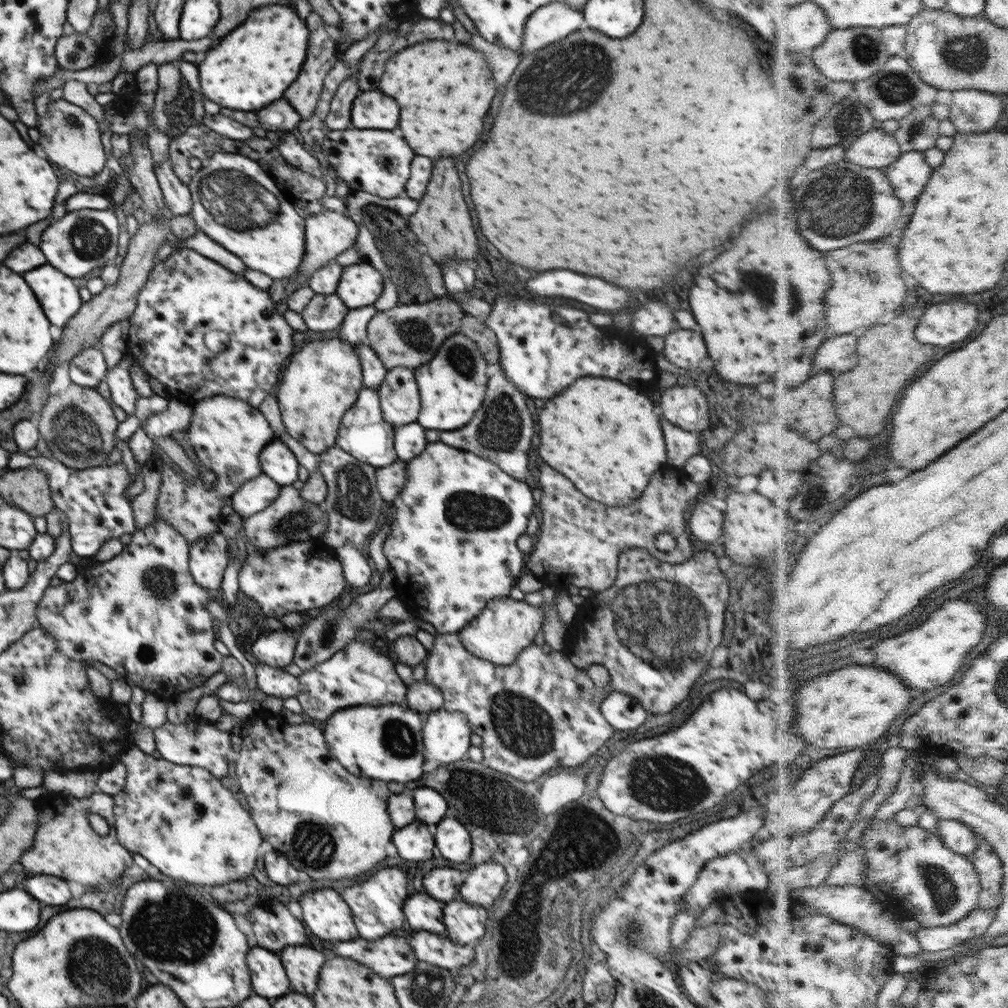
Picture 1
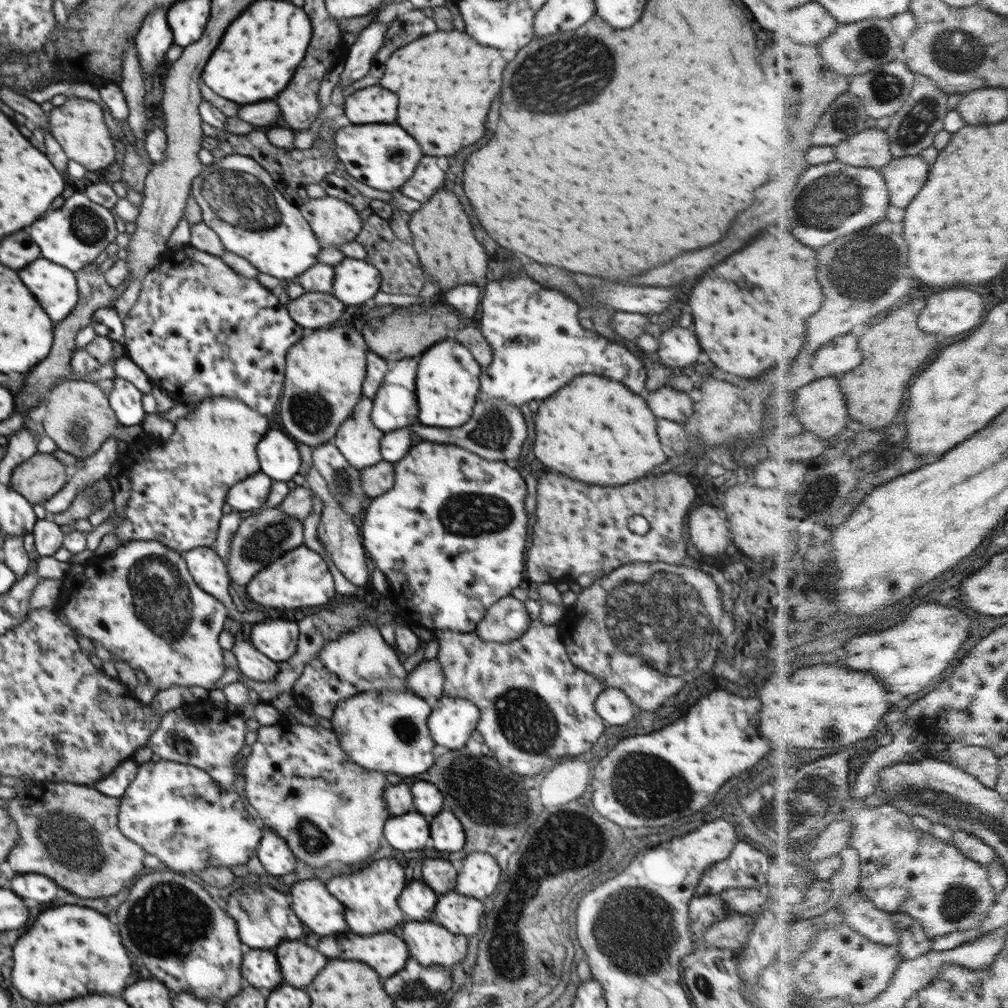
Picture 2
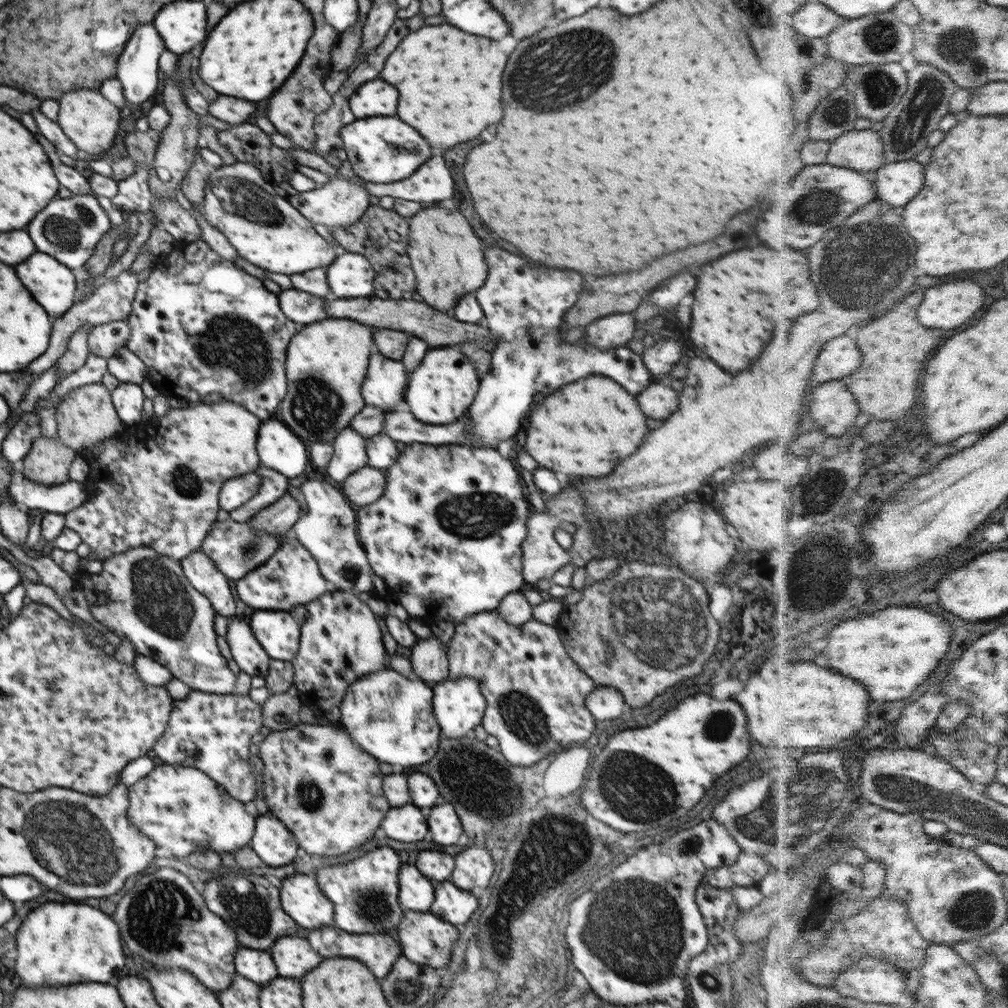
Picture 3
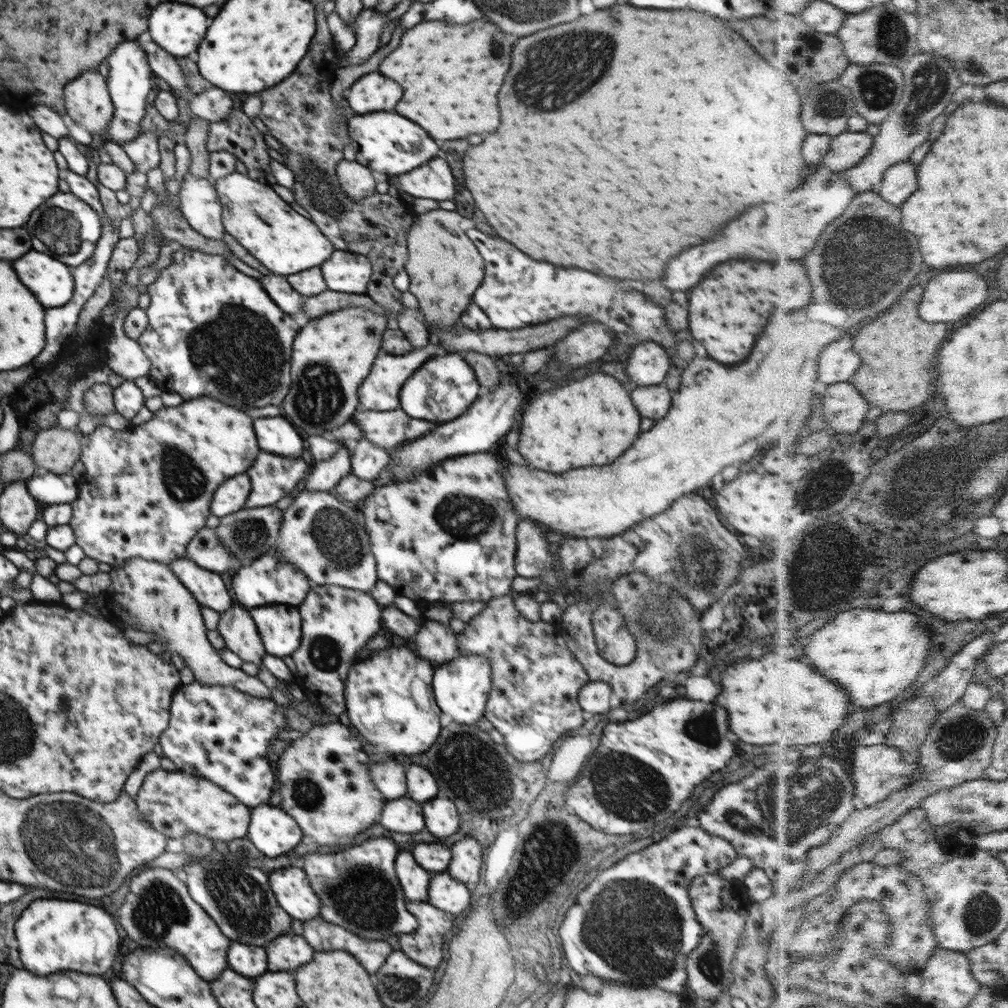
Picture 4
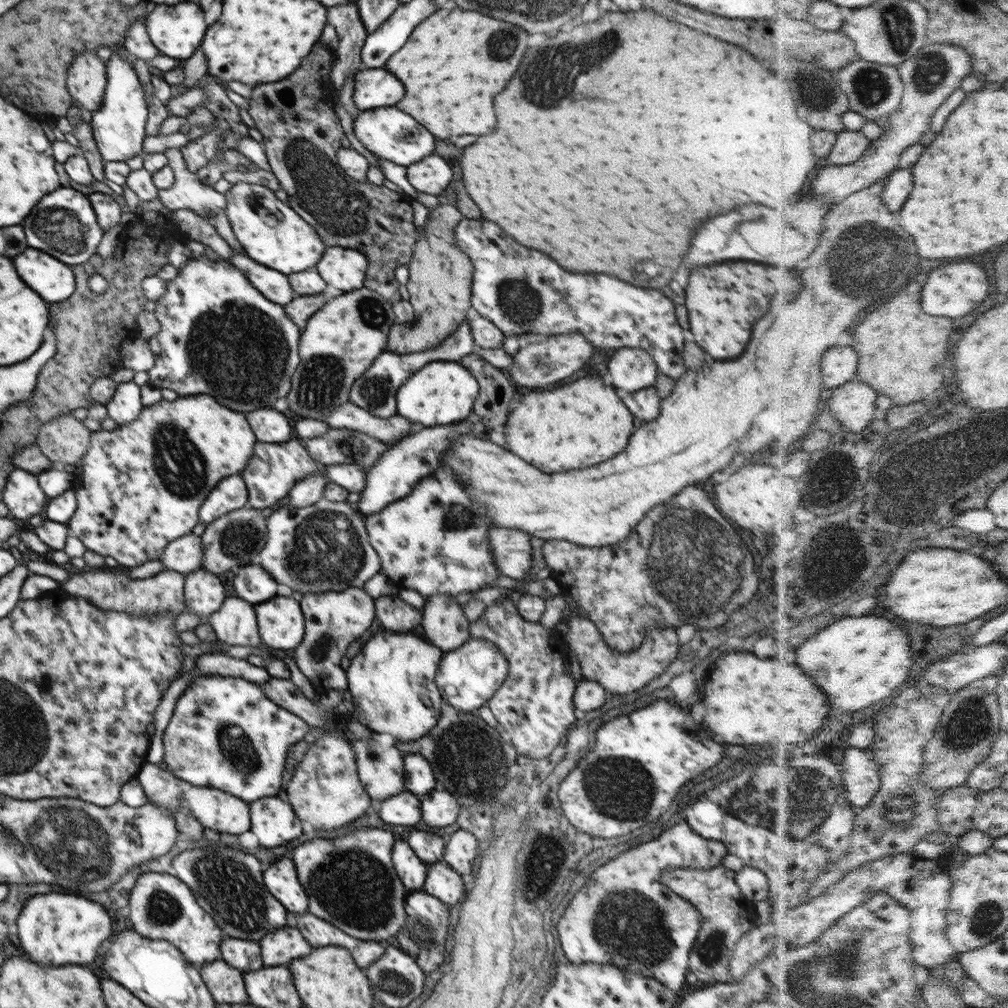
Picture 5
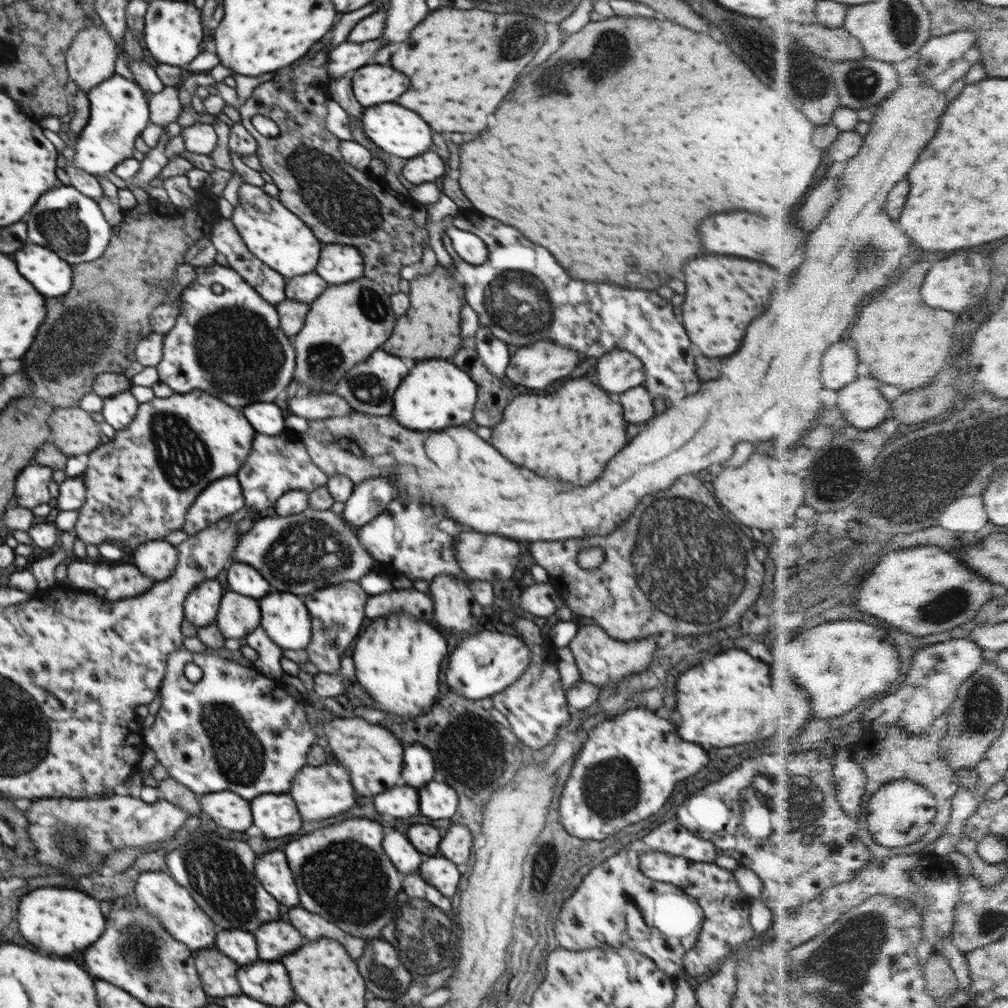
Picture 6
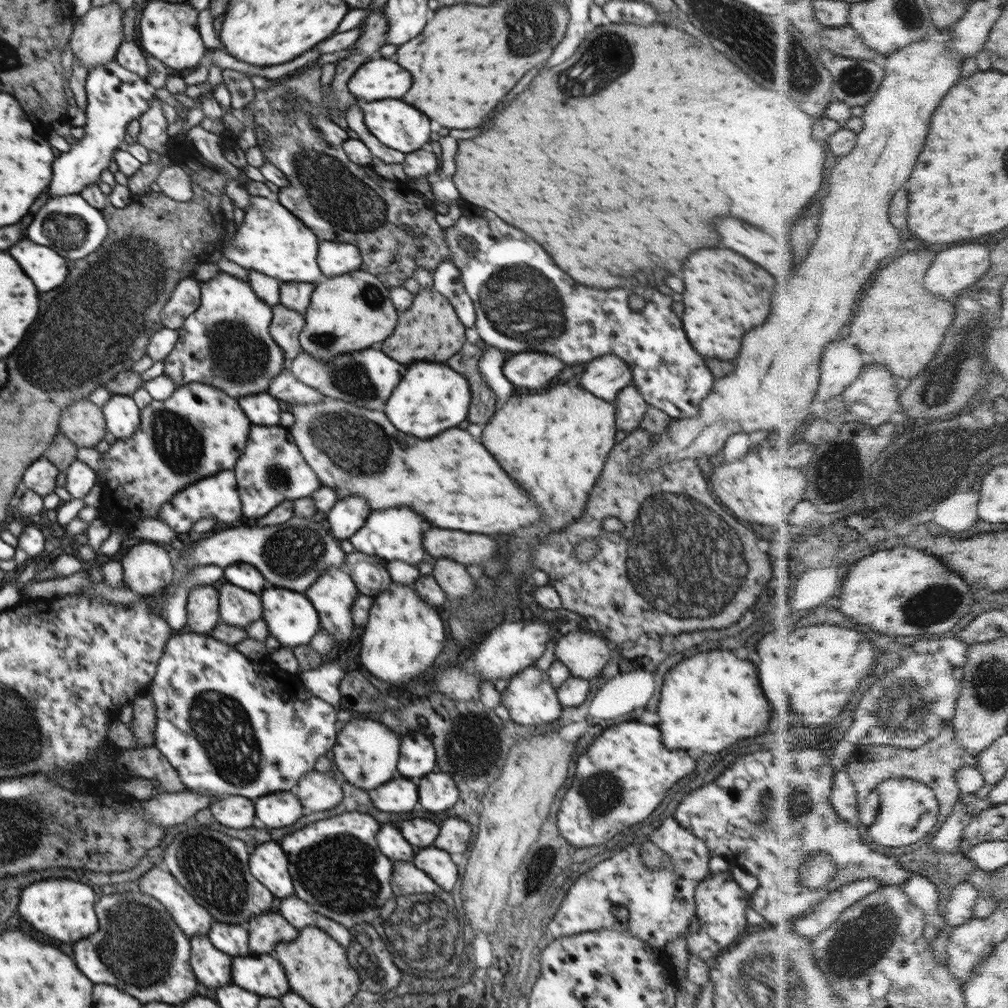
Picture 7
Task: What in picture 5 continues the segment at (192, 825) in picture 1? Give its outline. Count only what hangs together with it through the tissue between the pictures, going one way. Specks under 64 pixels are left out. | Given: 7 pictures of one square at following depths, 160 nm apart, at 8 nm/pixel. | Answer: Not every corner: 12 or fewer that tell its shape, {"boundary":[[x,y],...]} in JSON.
{"boundary":[[148,762],[136,778],[149,802],[187,808],[203,828],[242,834],[249,803]]}

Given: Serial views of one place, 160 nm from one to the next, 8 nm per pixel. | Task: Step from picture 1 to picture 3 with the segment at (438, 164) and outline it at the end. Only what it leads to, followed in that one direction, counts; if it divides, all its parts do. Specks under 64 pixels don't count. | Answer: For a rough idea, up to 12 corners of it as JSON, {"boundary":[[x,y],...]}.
{"boundary":[[446,204],[408,219],[423,301],[446,313],[488,276],[470,224]]}

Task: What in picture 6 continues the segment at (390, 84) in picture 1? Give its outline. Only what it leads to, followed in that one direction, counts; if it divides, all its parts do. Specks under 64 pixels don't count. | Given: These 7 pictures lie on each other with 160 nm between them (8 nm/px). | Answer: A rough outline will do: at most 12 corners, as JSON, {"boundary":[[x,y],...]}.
{"boundary":[[446,6],[390,58],[398,104],[484,132],[551,27]]}

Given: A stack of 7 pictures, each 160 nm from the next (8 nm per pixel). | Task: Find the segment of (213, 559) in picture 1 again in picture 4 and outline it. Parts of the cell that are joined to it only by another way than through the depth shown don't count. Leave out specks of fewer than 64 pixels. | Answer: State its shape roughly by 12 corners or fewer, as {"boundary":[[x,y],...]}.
{"boundary":[[188,558],[168,566],[201,607],[234,602],[220,573]]}

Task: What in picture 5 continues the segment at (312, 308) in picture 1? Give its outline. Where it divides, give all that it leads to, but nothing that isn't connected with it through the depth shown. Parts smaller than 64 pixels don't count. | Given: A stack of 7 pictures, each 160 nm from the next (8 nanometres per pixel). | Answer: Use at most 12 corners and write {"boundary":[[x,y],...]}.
{"boundary":[[232,249],[230,262],[272,302],[296,296],[287,275]]}

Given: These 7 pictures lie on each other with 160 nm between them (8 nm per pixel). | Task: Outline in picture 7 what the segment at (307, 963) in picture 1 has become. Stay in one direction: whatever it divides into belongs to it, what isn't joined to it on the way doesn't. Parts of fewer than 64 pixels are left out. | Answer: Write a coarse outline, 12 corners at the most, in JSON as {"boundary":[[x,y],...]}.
{"boundary":[[280,914],[250,922],[252,954],[272,954],[278,942],[292,942],[298,930]]}

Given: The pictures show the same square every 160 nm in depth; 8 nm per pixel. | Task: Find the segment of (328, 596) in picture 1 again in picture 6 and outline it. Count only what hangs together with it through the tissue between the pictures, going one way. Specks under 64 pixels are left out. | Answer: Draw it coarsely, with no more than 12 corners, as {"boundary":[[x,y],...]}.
{"boundary":[[231,562],[230,591],[252,599],[266,597],[271,584],[249,564]]}

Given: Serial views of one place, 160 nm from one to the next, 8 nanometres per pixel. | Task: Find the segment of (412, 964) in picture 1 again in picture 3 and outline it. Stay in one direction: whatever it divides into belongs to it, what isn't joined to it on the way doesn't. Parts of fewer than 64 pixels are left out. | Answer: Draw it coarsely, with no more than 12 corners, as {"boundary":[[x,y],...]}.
{"boundary":[[312,930],[310,946],[324,958],[356,958],[386,978],[402,950],[386,934]]}

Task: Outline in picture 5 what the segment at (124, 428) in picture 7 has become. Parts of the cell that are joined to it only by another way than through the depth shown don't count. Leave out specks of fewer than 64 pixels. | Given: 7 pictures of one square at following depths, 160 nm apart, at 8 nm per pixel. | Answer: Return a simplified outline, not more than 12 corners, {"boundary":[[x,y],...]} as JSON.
{"boundary":[[119,384],[105,407],[120,425],[136,420],[145,407],[140,386]]}

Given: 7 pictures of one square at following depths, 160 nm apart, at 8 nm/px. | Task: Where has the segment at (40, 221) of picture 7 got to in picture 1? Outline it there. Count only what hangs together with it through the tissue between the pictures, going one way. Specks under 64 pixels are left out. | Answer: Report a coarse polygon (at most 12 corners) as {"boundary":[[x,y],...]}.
{"boundary":[[68,210],[40,242],[47,263],[82,281],[118,255],[121,215]]}

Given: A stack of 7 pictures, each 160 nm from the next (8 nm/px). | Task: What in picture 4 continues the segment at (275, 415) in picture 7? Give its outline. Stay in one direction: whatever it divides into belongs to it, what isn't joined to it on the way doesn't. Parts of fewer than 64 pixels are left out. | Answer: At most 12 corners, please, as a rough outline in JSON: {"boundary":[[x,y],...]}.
{"boundary":[[254,420],[261,450],[299,458],[302,437],[288,420]]}

